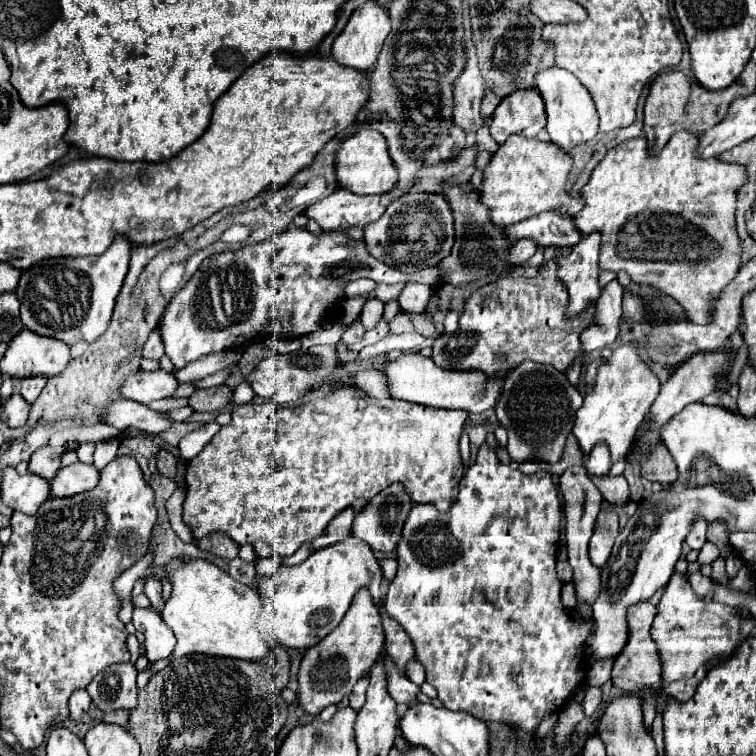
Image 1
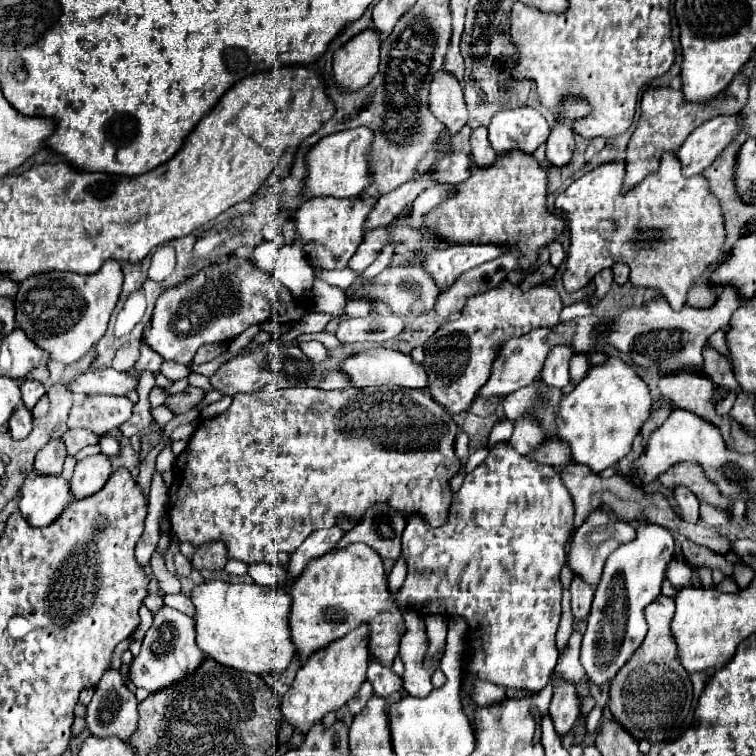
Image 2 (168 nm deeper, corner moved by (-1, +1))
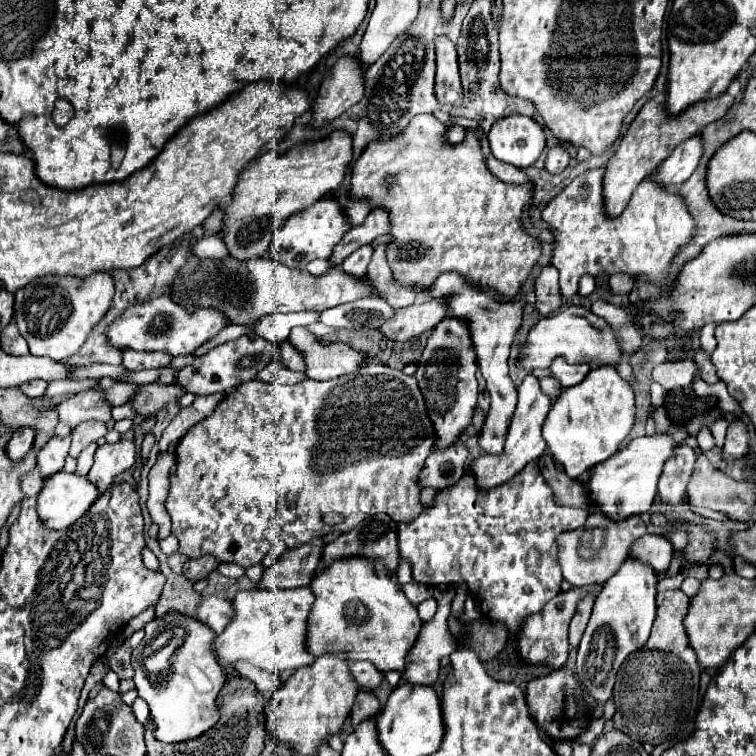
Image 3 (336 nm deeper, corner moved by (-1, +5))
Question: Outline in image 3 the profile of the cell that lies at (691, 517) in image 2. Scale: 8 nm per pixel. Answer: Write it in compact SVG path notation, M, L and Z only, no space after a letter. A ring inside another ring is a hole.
M680 446L666 460L664 472L658 482L658 496L666 504L684 504L686 486L694 468L694 452L688 446Z

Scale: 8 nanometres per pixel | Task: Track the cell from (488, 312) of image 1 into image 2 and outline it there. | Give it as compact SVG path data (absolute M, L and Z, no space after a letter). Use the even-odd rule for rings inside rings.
M502 280L496 288L490 288L484 294L476 294L472 296L472 300L466 302L462 316L454 322L446 322L442 324L426 342L426 358L424 358L424 366L428 372L428 392L430 396L440 402L446 412L460 414L464 410L468 410L468 406L472 404L474 396L478 394L478 390L486 384L490 370L492 370L492 362L496 358L498 348L508 342L510 338L518 338L528 334L530 330L536 328L552 328L558 324L558 314L562 310L562 298L558 294L556 288L548 286L548 284L536 284L532 286L528 292L522 292L516 284L512 284L510 280Z

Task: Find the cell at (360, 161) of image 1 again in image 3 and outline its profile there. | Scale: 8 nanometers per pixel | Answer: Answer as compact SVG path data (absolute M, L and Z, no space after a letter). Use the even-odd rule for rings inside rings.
M332 132L326 140L314 144L302 144L290 148L276 160L270 154L258 156L240 172L232 190L230 204L222 204L222 230L220 236L236 260L250 260L264 256L270 248L270 234L280 228L276 222L284 222L296 212L306 210L324 194L338 190L344 180L344 172L352 160L352 138L348 132Z

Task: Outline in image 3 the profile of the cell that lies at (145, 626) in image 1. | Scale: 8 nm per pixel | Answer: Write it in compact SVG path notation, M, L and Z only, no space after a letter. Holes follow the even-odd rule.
M166 614L162 620L154 620L150 622L148 636L156 634L160 630L168 630L168 628L184 628L186 636L182 646L174 652L172 656L172 672L158 682L152 682L146 674L146 670L142 668L142 664L138 662L138 654L132 654L132 666L136 670L134 682L136 682L136 690L138 696L146 700L148 708L150 708L150 722L154 724L154 736L160 742L184 742L184 740L194 740L198 736L202 736L208 728L212 728L216 724L216 720L220 718L220 710L218 710L218 694L220 688L224 688L224 672L220 668L220 664L216 662L216 656L212 652L212 640L214 640L214 632L204 624L198 622L194 618L186 618L182 614Z

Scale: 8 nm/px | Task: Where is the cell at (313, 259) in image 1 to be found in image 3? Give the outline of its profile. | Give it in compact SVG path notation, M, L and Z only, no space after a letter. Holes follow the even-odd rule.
M164 294L150 302L140 302L128 306L106 330L106 340L110 346L116 346L120 350L162 350L170 356L186 356L192 354L202 342L216 336L222 328L226 328L226 316L222 312L216 312L212 308L196 308L192 314L184 306L172 300L170 294Z

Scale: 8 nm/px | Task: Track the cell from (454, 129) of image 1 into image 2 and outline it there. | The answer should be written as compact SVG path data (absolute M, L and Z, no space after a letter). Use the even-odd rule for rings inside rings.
M438 72L430 84L430 110L432 114L448 128L454 136L462 130L468 120L466 104L464 104L464 90L460 82L446 72Z

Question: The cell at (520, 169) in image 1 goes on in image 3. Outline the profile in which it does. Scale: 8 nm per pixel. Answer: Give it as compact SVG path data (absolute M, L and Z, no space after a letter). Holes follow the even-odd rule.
M432 114L414 116L414 118L410 120L410 124L404 128L404 132L398 134L396 138L390 138L390 140L374 140L372 144L368 144L368 146L364 148L364 152L360 154L360 158L354 160L354 166L352 166L352 180L350 180L350 196L356 198L356 200L368 200L370 210L382 208L382 210L388 212L390 224L392 224L392 228L390 228L390 238L392 238L392 242L386 244L386 258L388 258L388 264L390 264L390 268L392 268L394 280L400 282L400 284L404 284L406 288L430 290L432 284L434 284L434 280L436 280L440 274L444 274L444 272L458 272L458 274L462 274L470 284L478 286L478 288L482 288L482 290L488 290L488 292L496 292L496 296L510 300L510 298L514 298L514 296L520 292L524 280L528 278L532 266L536 264L536 260L540 258L540 252L542 252L542 250L540 250L540 240L532 238L530 234L526 234L526 232L520 228L522 208L530 202L532 186L530 186L530 184L518 186L518 184L508 184L508 182L498 180L498 178L488 170L488 166L486 166L486 162L484 162L484 158L482 158L482 148L478 146L476 134L466 132L466 138L464 138L460 144L454 144L454 146L452 146L452 144L446 140L446 128L444 128L444 124L442 124L440 120L436 120Z

